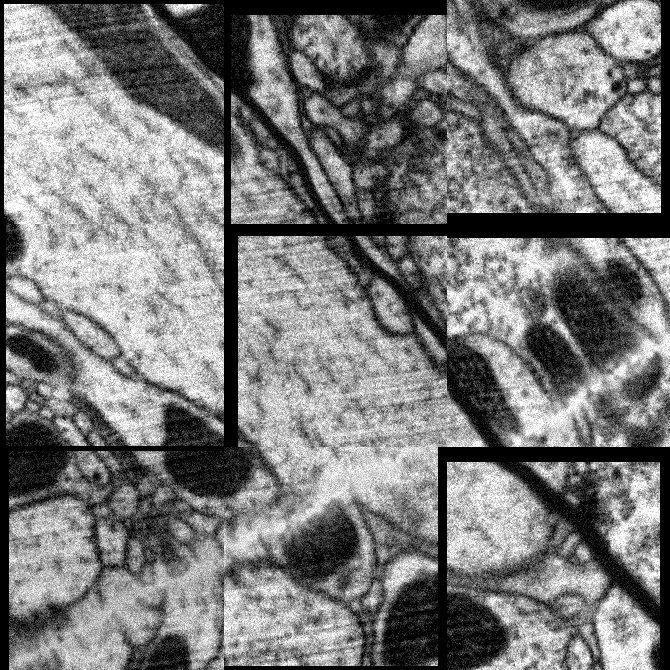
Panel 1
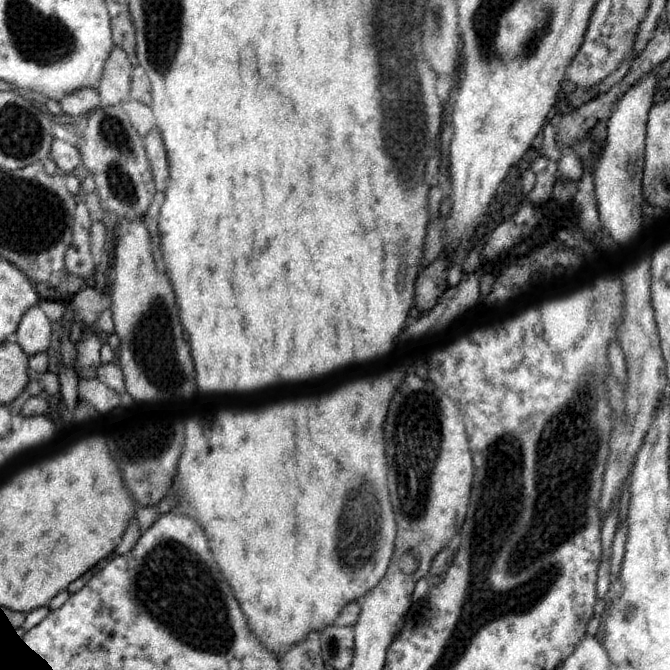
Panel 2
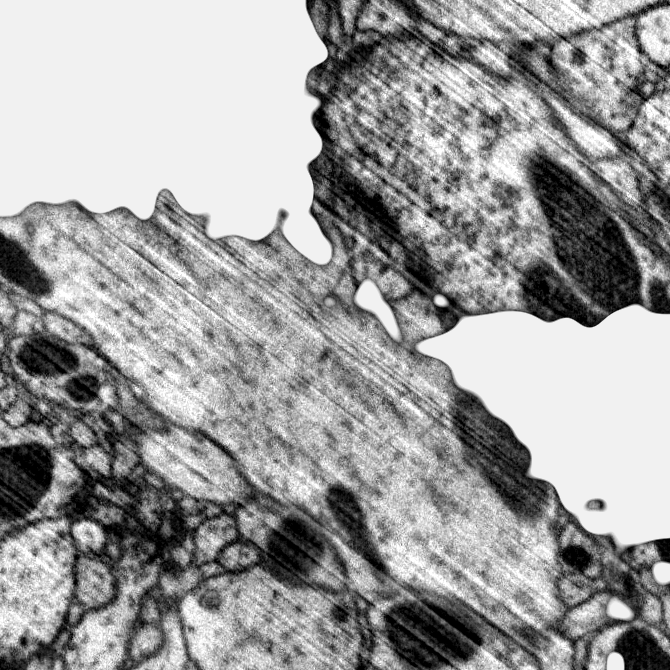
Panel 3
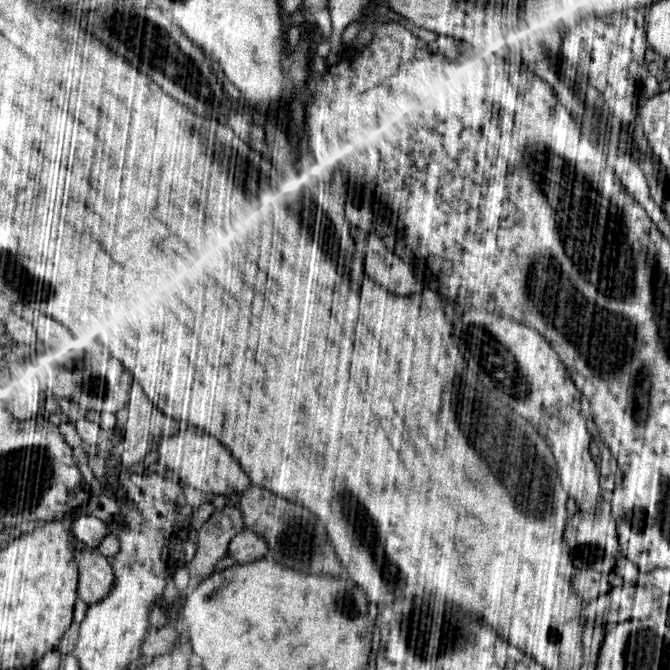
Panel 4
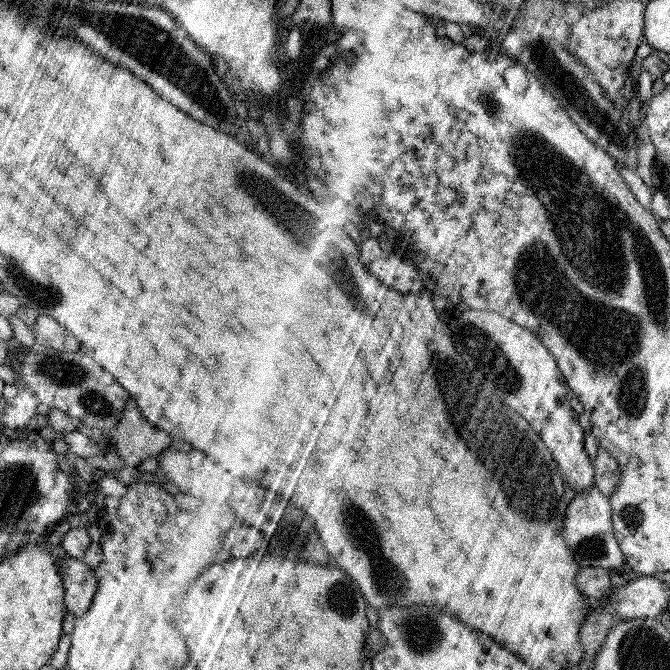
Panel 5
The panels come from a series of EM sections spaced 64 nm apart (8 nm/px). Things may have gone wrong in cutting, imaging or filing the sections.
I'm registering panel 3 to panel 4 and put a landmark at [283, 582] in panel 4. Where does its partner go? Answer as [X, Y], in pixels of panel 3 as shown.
[276, 586]

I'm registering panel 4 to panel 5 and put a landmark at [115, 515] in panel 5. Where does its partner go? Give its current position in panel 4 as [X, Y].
[124, 503]

